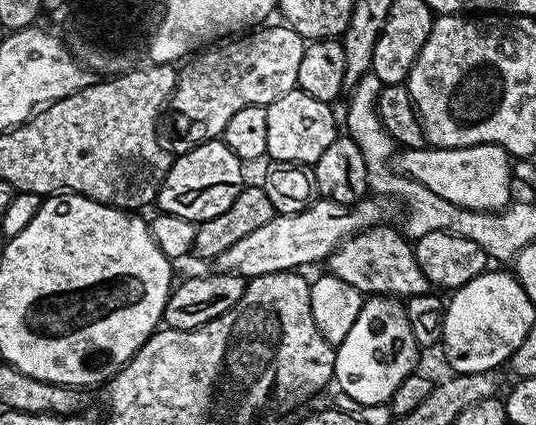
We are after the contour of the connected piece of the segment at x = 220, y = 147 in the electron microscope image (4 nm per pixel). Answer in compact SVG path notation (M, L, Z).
M209 139L206 143L189 146L185 155L177 154L172 160L172 168L160 186L155 206L163 214L186 217L186 221L197 224L218 213L226 213L234 197L246 185L245 164L220 139Z

